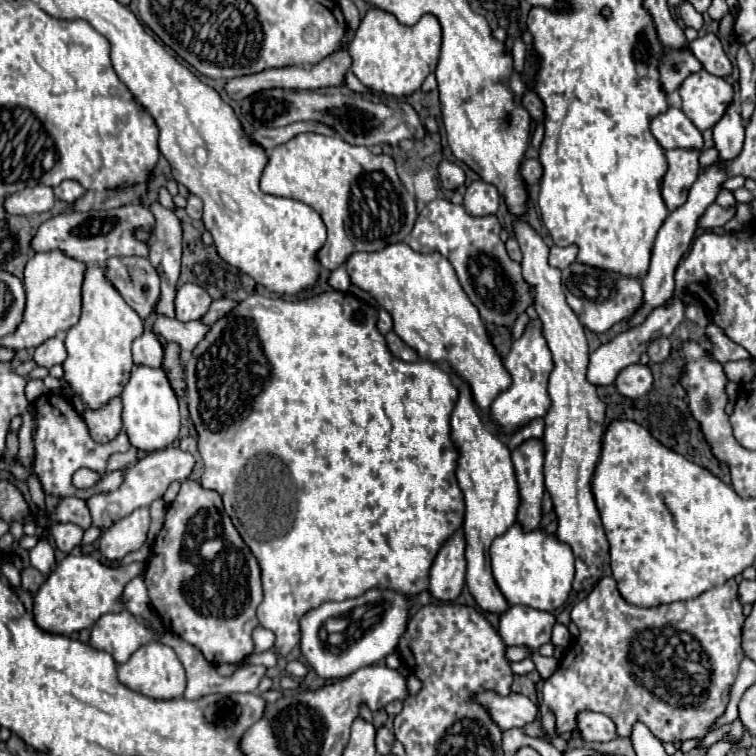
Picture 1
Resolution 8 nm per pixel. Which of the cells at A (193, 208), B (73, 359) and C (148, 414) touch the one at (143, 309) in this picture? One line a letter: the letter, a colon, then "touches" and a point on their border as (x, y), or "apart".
A: apart
B: touches (120, 295)
C: apart

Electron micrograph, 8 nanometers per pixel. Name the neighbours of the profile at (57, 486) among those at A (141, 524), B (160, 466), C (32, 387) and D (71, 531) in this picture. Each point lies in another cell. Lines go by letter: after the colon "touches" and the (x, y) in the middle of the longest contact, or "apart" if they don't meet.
A: apart
B: touches (108, 490)
C: touches (41, 396)
D: apart

